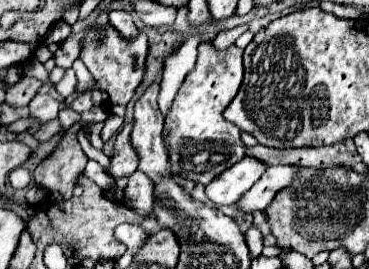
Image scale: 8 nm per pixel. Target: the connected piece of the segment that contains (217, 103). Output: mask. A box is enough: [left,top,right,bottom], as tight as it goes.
[164,43,244,185]

